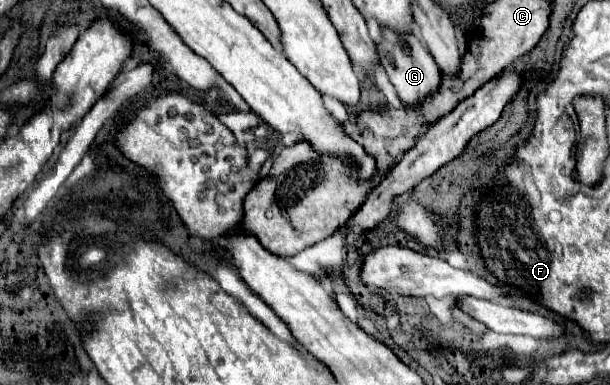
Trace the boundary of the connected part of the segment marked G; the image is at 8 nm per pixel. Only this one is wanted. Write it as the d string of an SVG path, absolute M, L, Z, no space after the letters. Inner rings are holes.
M381 29L381 41L377 43L377 49L381 49L379 59L399 95L399 99L405 105L417 105L419 99L431 95L439 87L441 73L431 57L431 53L427 53L427 47L423 45L423 41L419 37L415 37L413 33L411 33L411 37L407 37L407 45L409 45L407 53L403 53L403 49L399 49L397 41L399 41L399 37L395 37L395 33L391 33L391 29Z

